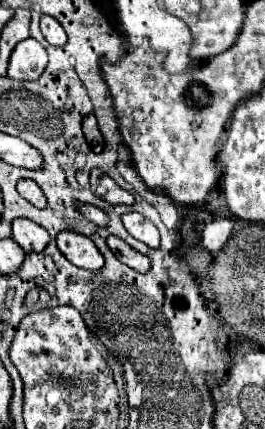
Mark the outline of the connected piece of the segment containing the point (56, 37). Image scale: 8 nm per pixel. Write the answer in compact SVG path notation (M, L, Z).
M42 16L40 20L40 28L42 28L42 34L44 38L48 40L48 44L52 46L64 46L68 42L68 36L64 32L64 28L60 26L60 22L52 16Z

